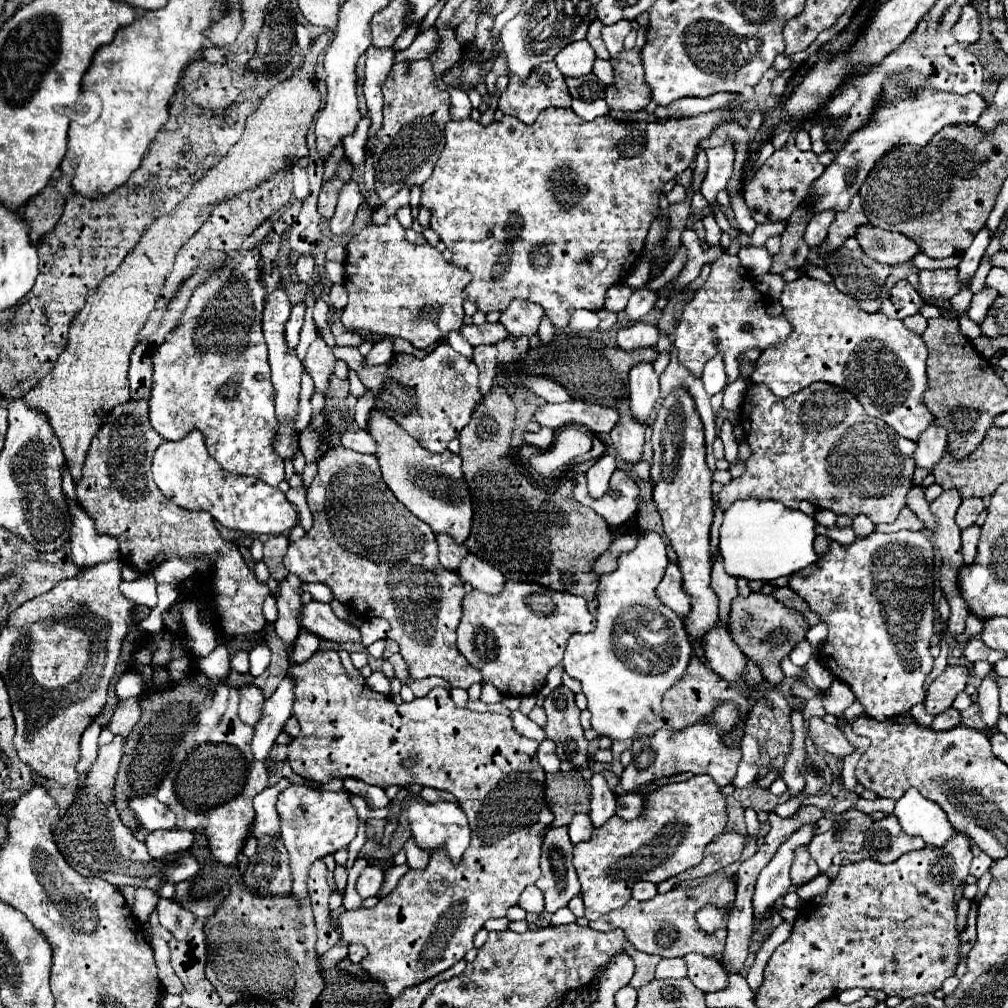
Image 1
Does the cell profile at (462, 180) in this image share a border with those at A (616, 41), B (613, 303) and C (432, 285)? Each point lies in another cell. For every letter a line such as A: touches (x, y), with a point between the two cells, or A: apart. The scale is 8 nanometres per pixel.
A: apart
B: touches (606, 292)
C: touches (467, 273)

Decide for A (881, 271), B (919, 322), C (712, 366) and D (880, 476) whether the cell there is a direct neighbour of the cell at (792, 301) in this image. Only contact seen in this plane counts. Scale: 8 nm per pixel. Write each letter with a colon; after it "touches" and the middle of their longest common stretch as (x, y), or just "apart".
A: touches (845, 293)
B: touches (910, 329)
C: apart
D: touches (846, 391)

